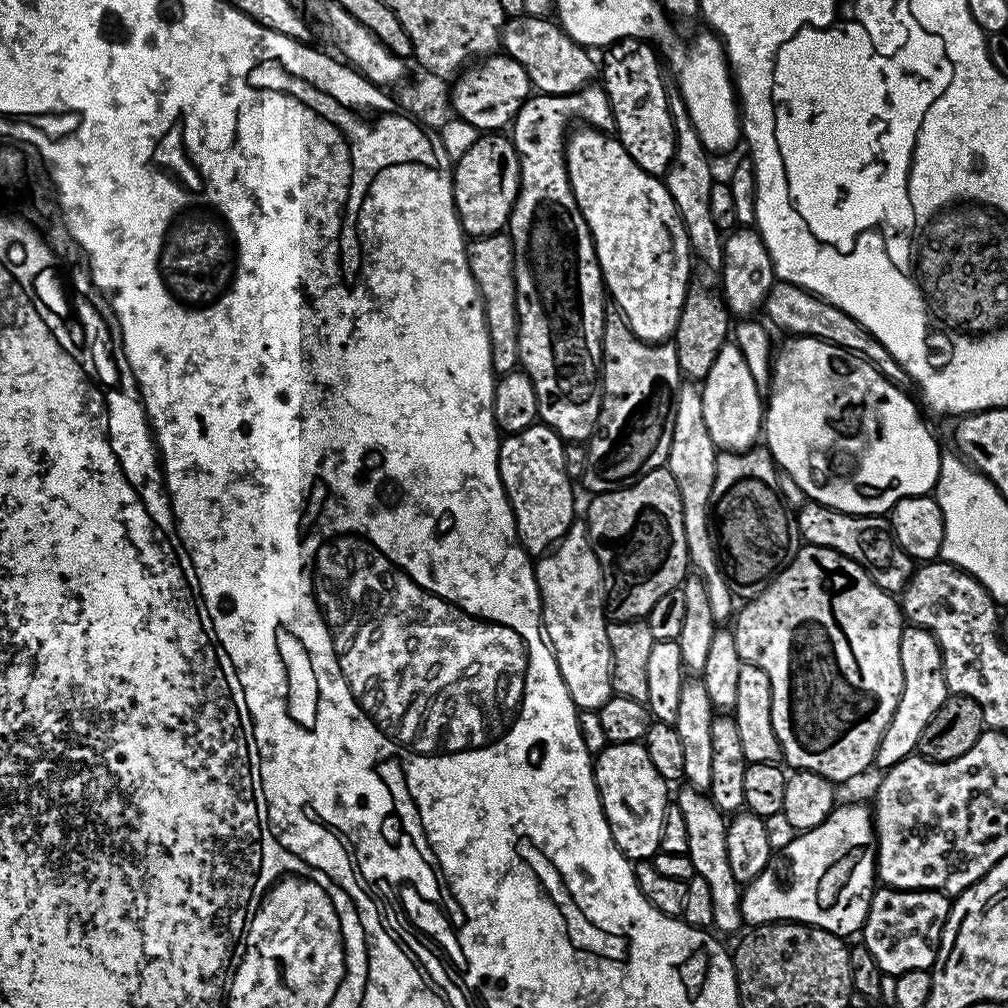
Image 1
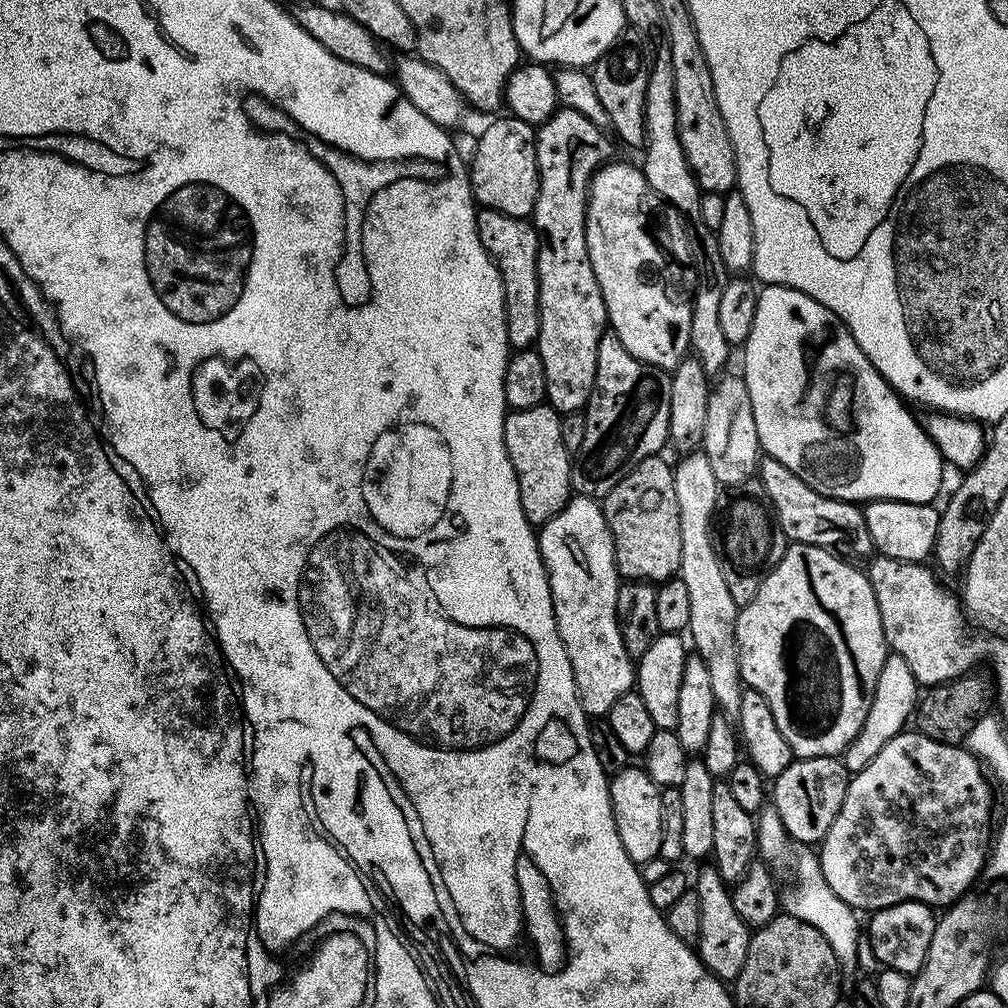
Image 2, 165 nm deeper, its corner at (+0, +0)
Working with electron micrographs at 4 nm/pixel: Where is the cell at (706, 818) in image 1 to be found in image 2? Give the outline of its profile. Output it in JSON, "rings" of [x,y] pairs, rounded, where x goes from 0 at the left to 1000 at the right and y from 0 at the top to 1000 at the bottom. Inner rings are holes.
{"rings":[[[702,859],[688,869],[688,884],[692,887],[692,900],[696,902],[696,927],[694,934],[688,938],[689,943],[695,954],[714,972],[729,974],[740,954],[744,922],[728,904],[723,878],[718,876],[709,860]]]}

